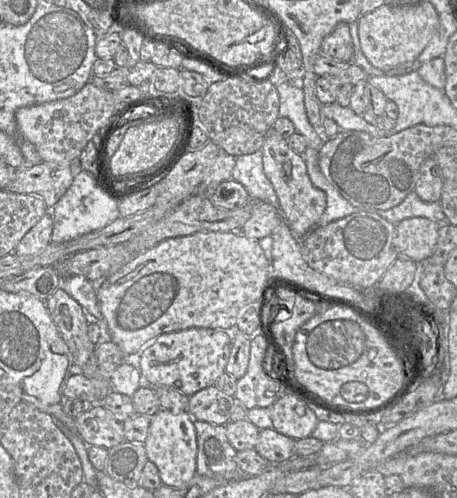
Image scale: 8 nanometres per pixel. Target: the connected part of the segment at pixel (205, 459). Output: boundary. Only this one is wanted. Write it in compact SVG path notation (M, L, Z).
M195 420L197 474L232 481L244 476L236 462L237 451L226 435L226 426Z

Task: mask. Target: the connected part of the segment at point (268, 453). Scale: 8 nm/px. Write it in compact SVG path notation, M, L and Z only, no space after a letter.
M274 428L260 430L255 450L269 463L280 463L296 456L296 440L277 432Z

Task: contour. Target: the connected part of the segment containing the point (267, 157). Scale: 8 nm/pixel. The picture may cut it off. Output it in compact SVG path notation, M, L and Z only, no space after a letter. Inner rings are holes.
M273 128L261 148L263 168L270 180L281 206L282 221L284 220L297 238L304 238L317 223L326 209L326 194L316 188L308 175L306 163L302 155L295 153Z

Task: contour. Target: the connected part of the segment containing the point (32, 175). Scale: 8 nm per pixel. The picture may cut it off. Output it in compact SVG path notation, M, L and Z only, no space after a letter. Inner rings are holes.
M78 160L70 165L54 162L24 165L13 171L13 180L5 189L40 196L51 208L66 193L79 170L82 169L78 167Z

